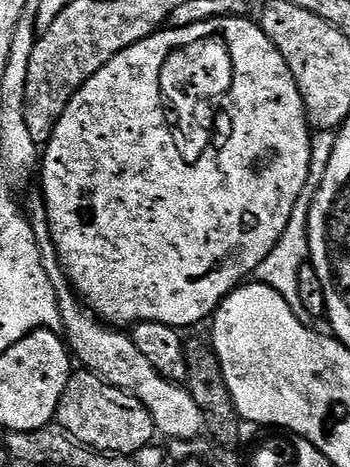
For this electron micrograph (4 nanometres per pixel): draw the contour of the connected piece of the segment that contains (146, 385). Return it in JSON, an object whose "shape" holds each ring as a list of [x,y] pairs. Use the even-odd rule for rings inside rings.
{"shape":[[[30,207],[27,215],[33,222],[33,232],[37,235],[37,244],[41,248],[41,261],[47,270],[47,278],[57,291],[63,339],[76,363],[82,369],[102,376],[111,386],[122,388],[139,398],[139,402],[147,406],[153,419],[153,427],[160,435],[162,432],[169,440],[197,440],[205,428],[205,420],[189,388],[163,378],[159,370],[155,370],[155,366],[151,366],[151,362],[147,362],[147,358],[143,358],[141,351],[135,347],[132,335],[98,320],[85,307],[81,297],[73,291],[61,261],[57,258],[57,248],[49,236],[49,221],[45,218],[44,207]]]}

